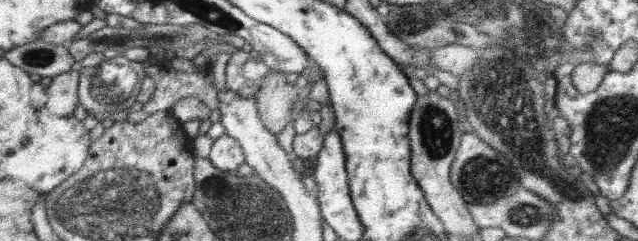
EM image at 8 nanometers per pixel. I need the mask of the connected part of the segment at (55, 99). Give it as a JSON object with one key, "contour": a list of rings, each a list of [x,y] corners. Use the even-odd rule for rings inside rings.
{"contour":[[[69,70],[56,75],[49,86],[46,87],[46,108],[55,116],[72,116],[75,107],[79,106],[78,98],[78,71]]]}

